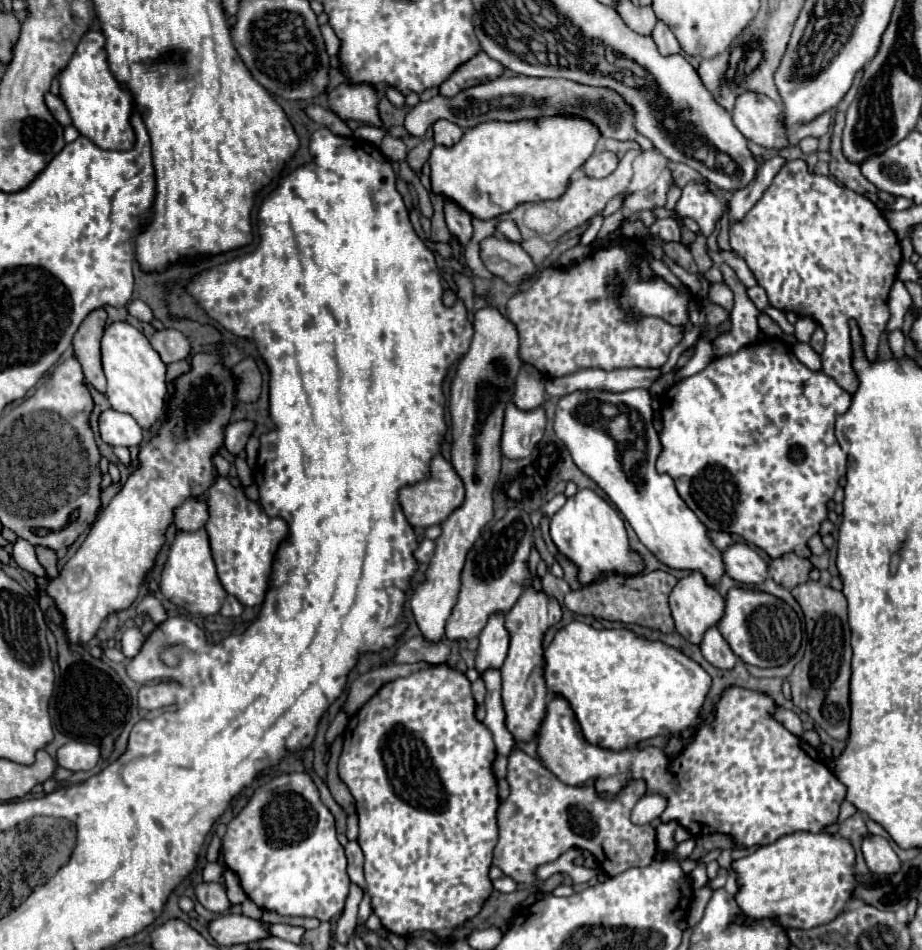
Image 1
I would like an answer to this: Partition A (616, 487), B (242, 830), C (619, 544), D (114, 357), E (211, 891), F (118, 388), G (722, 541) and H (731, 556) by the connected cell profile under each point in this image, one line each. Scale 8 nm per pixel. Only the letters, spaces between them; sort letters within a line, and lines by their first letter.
A
B
C
D F
E
G
H

